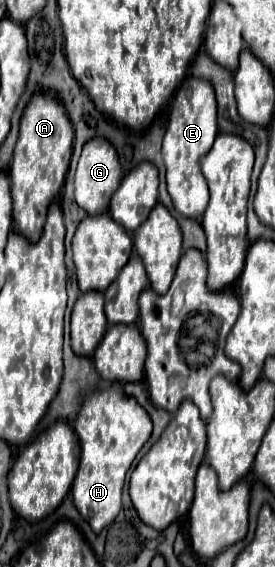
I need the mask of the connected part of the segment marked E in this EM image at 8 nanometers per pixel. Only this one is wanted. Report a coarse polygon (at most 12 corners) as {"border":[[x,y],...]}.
{"border":[[212,84],[174,94],[162,158],[176,212],[202,218],[218,134]]}

